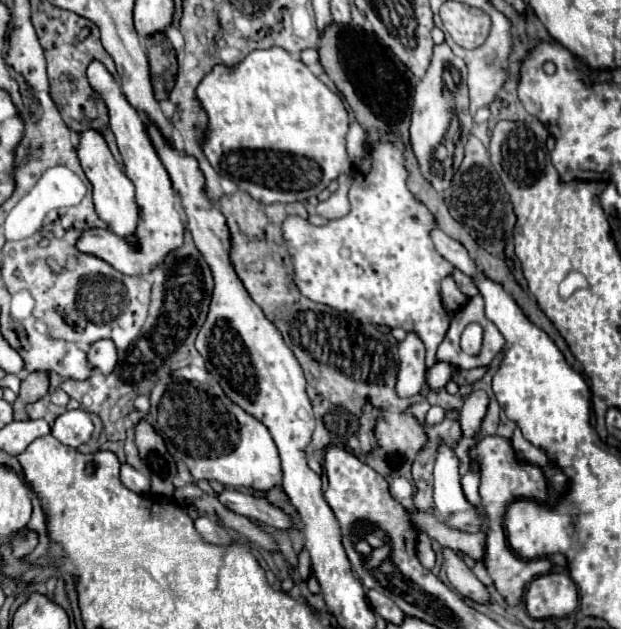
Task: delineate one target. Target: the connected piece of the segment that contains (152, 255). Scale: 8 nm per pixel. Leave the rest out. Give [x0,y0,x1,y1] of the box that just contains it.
[75,59,183,275]

